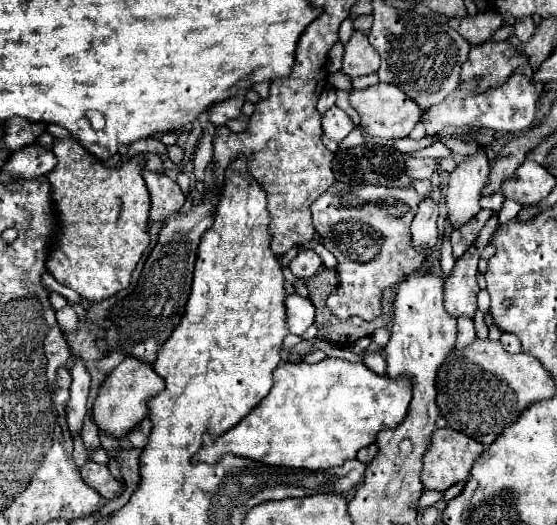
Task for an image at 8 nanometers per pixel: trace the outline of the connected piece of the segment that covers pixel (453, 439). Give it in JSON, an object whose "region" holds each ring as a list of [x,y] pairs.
{"region":[[[444,427],[444,429],[436,429],[432,433],[432,445],[428,447],[428,451],[424,453],[424,467],[422,467],[422,485],[424,489],[434,489],[434,491],[446,491],[448,487],[456,485],[456,483],[462,483],[468,479],[470,475],[470,469],[474,465],[474,461],[480,457],[480,453],[484,451],[484,445],[470,439],[468,435],[460,433],[460,431],[454,431],[450,427]]]}

